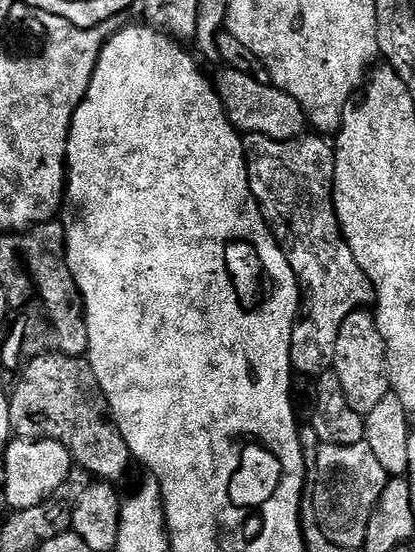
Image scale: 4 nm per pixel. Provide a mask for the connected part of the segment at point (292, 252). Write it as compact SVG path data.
M248 133L243 137L243 150L255 202L259 204L259 210L272 235L279 240L280 247L285 251L301 290L301 316L295 322L291 340L291 367L296 374L318 379L322 373L332 372L341 323L345 323L351 313L370 306L376 300L375 284L371 282L369 275L365 275L353 251L349 251L349 243L343 237L337 219L335 151L332 142L319 135L304 135L292 141L278 141L256 133Z

